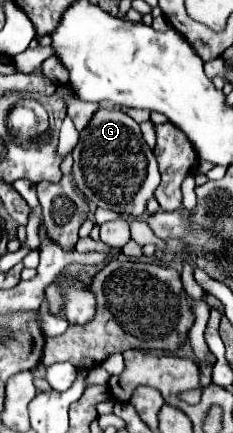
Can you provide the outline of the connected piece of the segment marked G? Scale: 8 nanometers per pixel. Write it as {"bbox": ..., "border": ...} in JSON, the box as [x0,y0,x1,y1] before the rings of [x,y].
{"bbox":[60,107,159,219],"border":[[[101,107],[93,115],[89,127],[79,133],[79,143],[75,145],[73,153],[64,158],[60,167],[62,174],[70,173],[72,166],[75,185],[85,199],[97,207],[111,209],[127,217],[131,215],[135,219],[145,213],[145,205],[159,185],[155,155],[149,153],[139,125],[121,109]]]}

